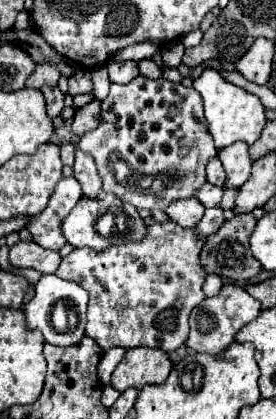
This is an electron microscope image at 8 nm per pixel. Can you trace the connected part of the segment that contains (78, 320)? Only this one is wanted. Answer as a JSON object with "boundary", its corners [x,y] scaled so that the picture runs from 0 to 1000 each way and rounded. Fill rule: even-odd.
{"boundary":[[[163,654],[149,659],[149,668],[127,683],[127,706],[120,716],[98,726],[98,735],[83,735],[91,754],[98,754],[98,773],[112,783],[141,783],[156,792],[156,807],[199,826],[257,826],[279,821],[293,811],[293,802],[308,797],[308,749],[315,749],[315,726],[322,726],[322,706],[315,692],[257,668],[228,668],[207,654]],[[207,721],[236,726],[236,749],[243,749],[243,783],[207,788],[192,778],[192,740],[207,730]]]}

